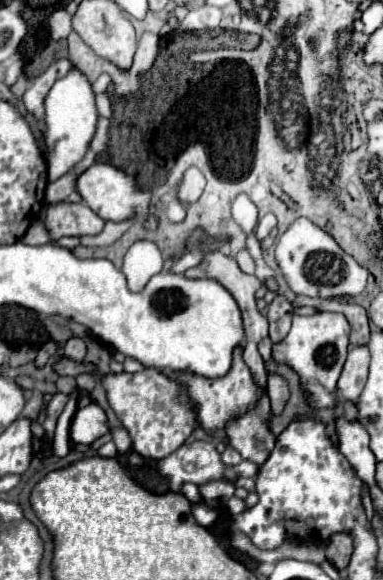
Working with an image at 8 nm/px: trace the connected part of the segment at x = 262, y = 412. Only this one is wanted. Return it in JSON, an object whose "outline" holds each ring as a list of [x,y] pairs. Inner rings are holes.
{"outline":[[[265,394],[253,410],[241,418],[235,418],[227,426],[229,446],[233,446],[245,460],[253,460],[257,464],[265,462],[277,440],[269,428],[269,418],[271,410],[269,398]]]}

